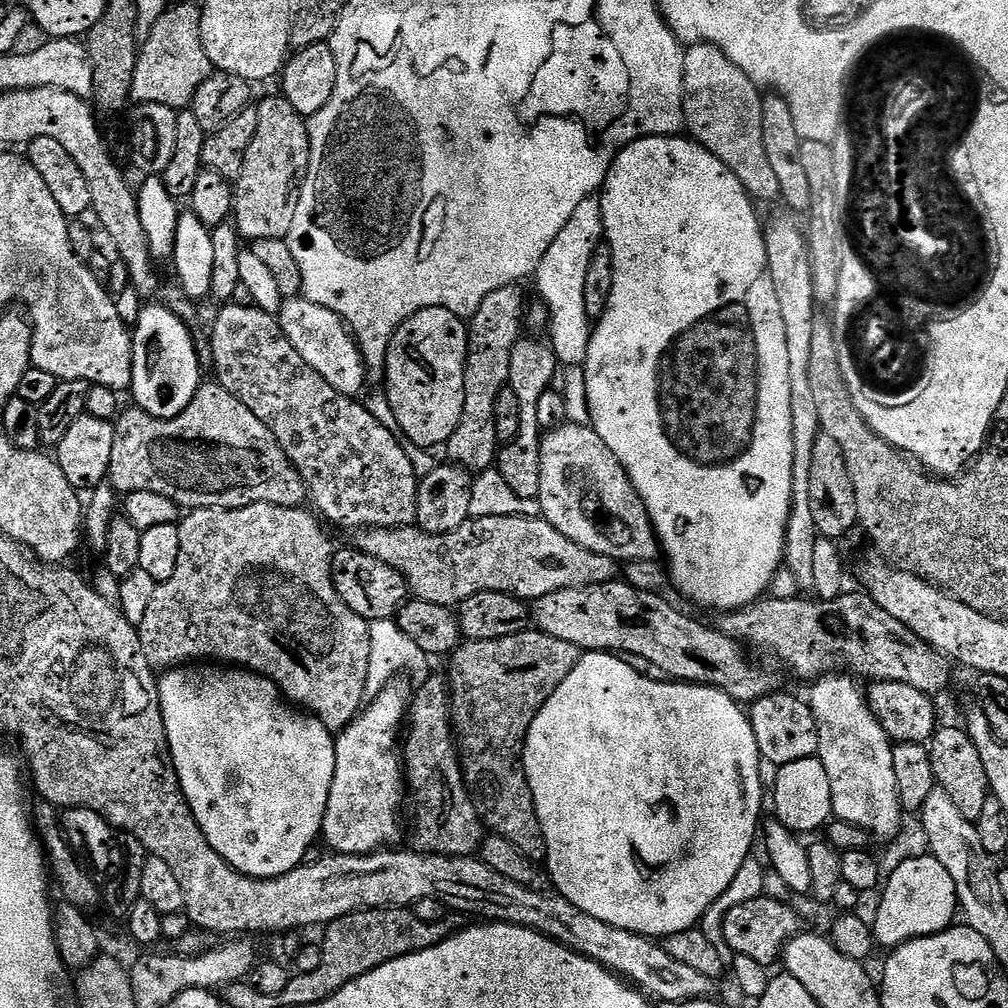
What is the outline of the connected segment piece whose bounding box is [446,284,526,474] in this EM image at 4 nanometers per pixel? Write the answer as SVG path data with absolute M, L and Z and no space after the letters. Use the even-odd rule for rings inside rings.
M516 284L494 294L486 294L486 302L470 317L468 324L468 357L464 371L464 413L458 430L448 439L447 459L465 468L470 474L491 469L498 455L498 441L494 430L494 402L510 378L510 350L522 338L520 327L526 324L526 303Z

